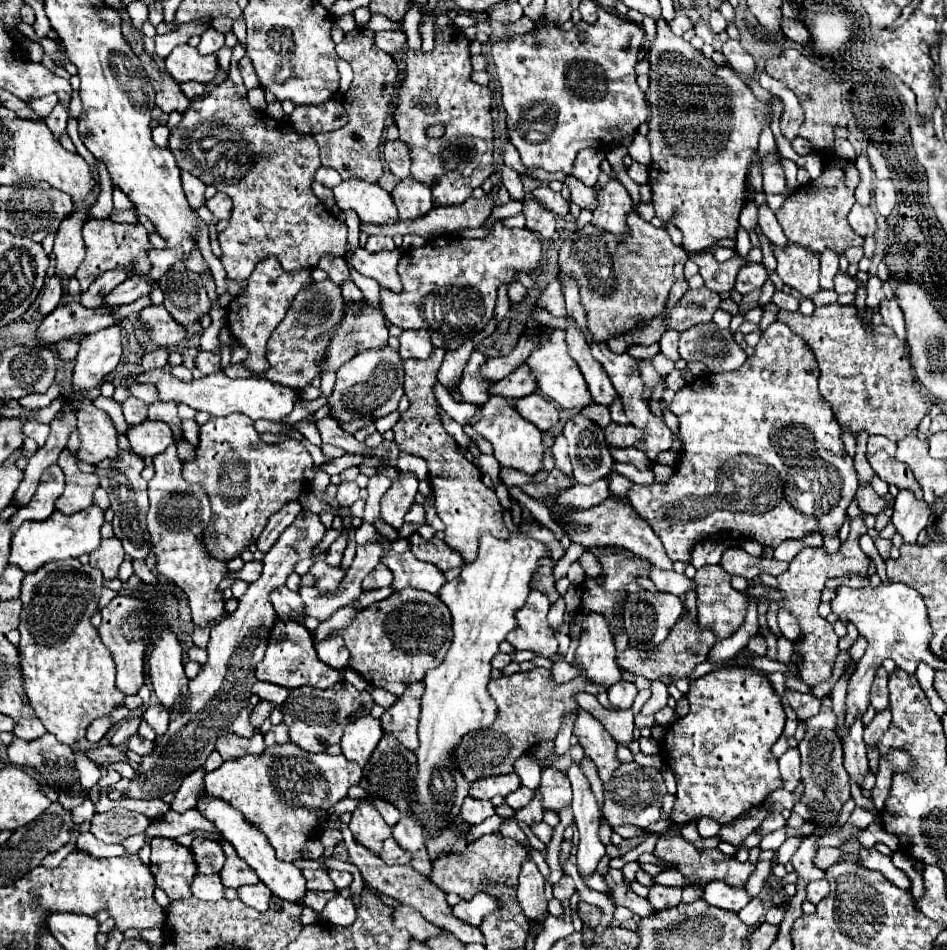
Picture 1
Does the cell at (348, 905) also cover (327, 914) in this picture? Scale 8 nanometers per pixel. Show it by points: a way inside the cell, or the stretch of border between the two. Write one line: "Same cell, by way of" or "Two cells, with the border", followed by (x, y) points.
Same cell, by way of (337, 909)

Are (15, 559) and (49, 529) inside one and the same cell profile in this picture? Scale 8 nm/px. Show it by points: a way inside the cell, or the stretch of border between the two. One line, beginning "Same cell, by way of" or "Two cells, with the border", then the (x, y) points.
Same cell, by way of (22, 549)

